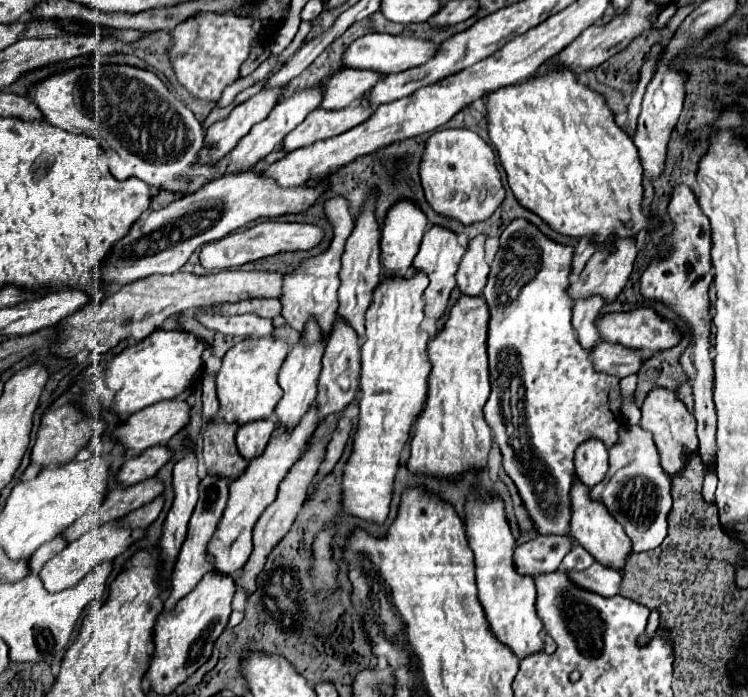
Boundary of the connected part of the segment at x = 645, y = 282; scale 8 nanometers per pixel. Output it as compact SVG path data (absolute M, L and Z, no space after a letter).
M678 185L674 189L674 195L668 205L668 213L674 221L674 231L668 237L672 241L672 251L666 259L654 261L642 275L640 291L648 299L658 299L666 305L670 305L688 325L692 333L690 347L682 353L680 363L688 375L688 381L694 391L694 417L698 421L696 435L700 439L698 455L702 463L708 467L716 459L716 411L712 401L712 387L714 387L714 369L712 369L712 325L710 325L710 313L708 313L708 287L712 283L712 263L710 263L710 223L708 217L702 213L698 199L686 185Z

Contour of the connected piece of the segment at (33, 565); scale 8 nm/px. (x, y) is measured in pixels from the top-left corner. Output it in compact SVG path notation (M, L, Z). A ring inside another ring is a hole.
M58 535L58 537L52 539L52 541L48 541L46 545L42 545L42 547L30 557L30 571L32 571L32 573L38 573L38 571L44 567L44 563L46 563L50 557L54 557L56 553L60 553L66 545L68 545L68 541L66 541L62 535Z

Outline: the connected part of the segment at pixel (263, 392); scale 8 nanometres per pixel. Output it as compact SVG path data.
M244 339L236 343L222 359L222 369L216 375L216 389L220 399L222 417L228 423L250 423L256 419L268 419L282 397L282 389L276 381L278 367L284 363L290 345L284 339Z

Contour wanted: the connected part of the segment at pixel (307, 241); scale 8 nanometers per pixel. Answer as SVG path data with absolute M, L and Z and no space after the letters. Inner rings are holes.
M262 221L254 227L230 233L214 243L208 243L200 251L200 265L204 269L230 269L240 267L244 263L252 263L270 255L286 253L286 251L310 251L318 247L324 239L324 231L310 223L282 223L282 221Z

